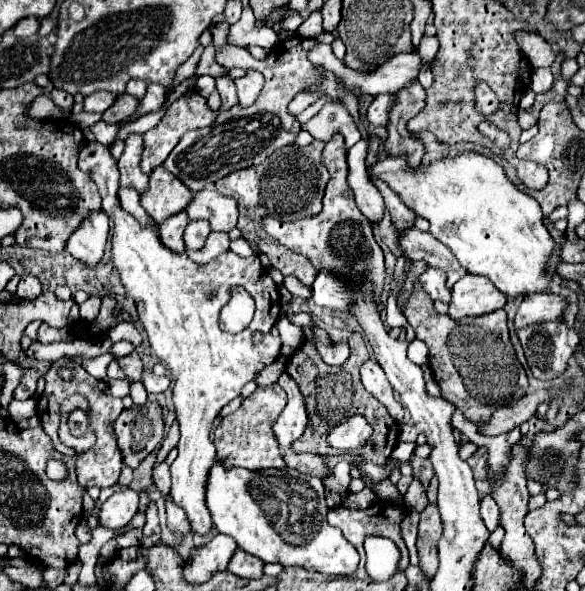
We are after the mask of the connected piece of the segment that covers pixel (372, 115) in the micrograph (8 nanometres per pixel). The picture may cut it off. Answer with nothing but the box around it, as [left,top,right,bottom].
[366,94,392,126]

